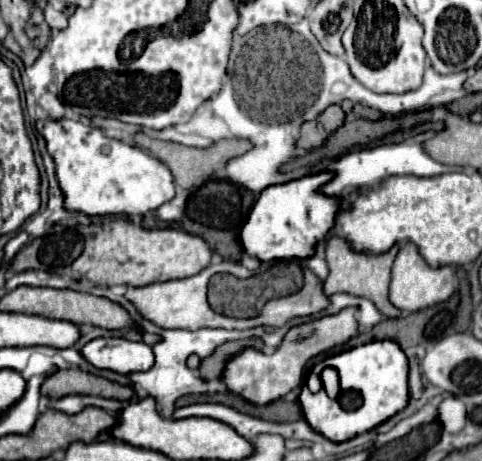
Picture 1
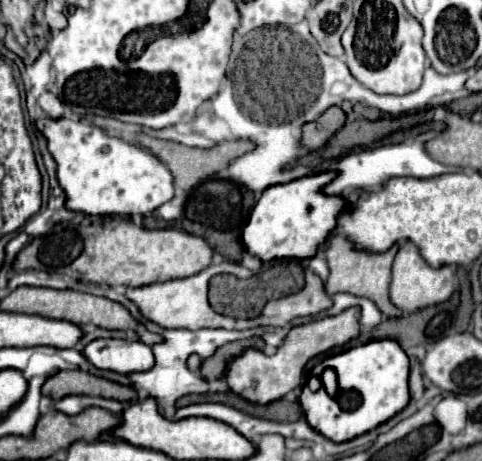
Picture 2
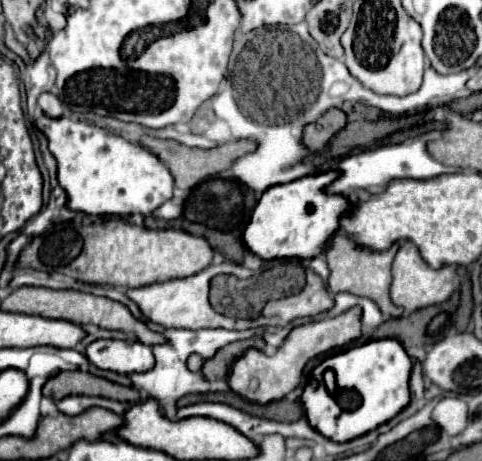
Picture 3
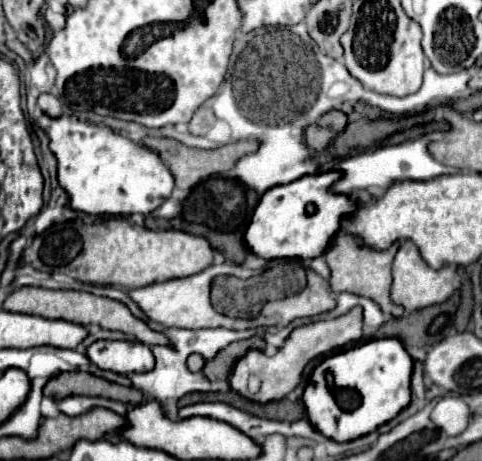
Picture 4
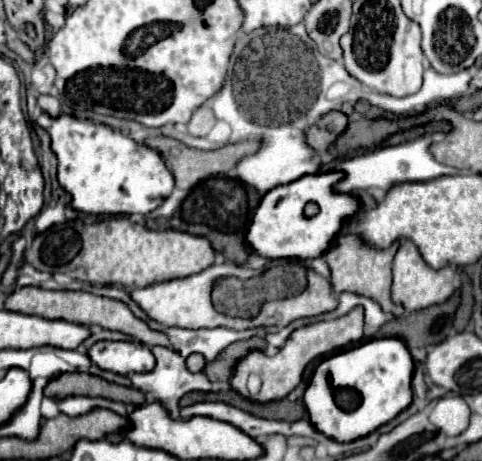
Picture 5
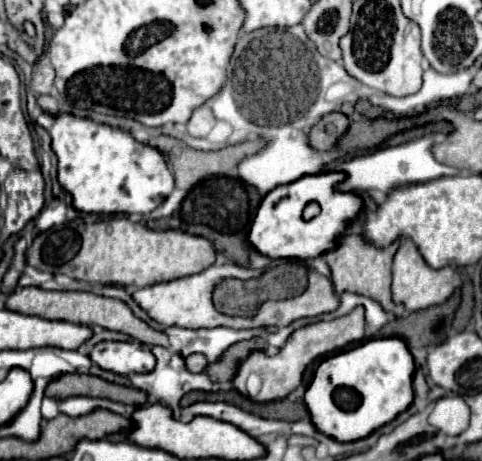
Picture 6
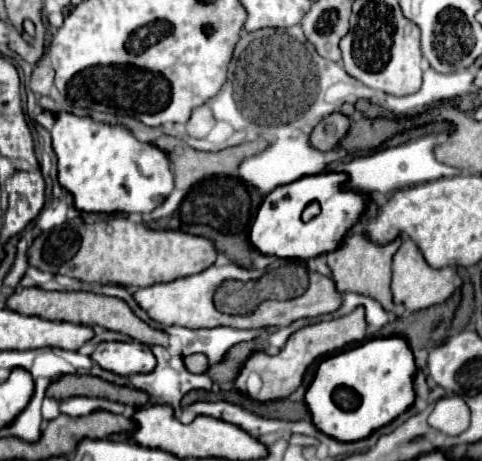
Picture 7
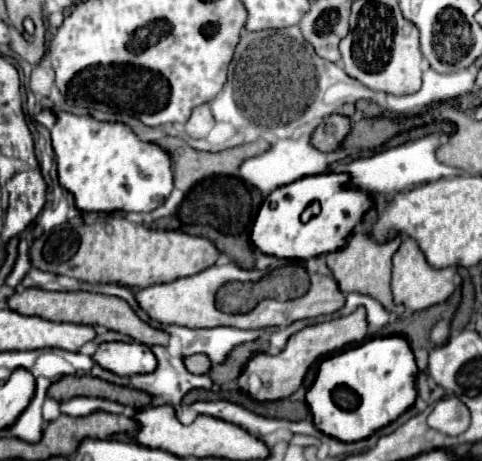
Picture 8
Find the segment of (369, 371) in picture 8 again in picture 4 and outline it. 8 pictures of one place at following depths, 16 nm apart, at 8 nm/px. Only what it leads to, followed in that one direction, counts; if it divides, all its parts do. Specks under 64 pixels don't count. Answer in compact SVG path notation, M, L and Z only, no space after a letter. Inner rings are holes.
M398 338L368 340L350 348L348 352L326 358L316 366L312 384L304 390L302 396L310 424L336 442L350 442L370 434L378 426L390 422L410 404L412 368L414 362ZM326 372L334 376L336 388L340 386L340 402L336 402L336 390L330 390L326 384Z

